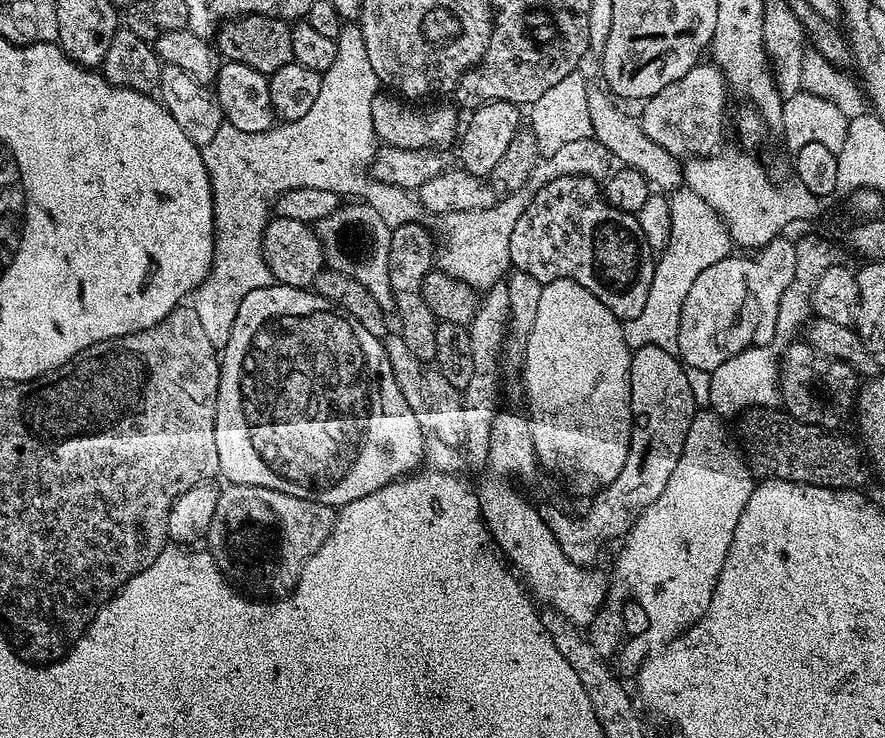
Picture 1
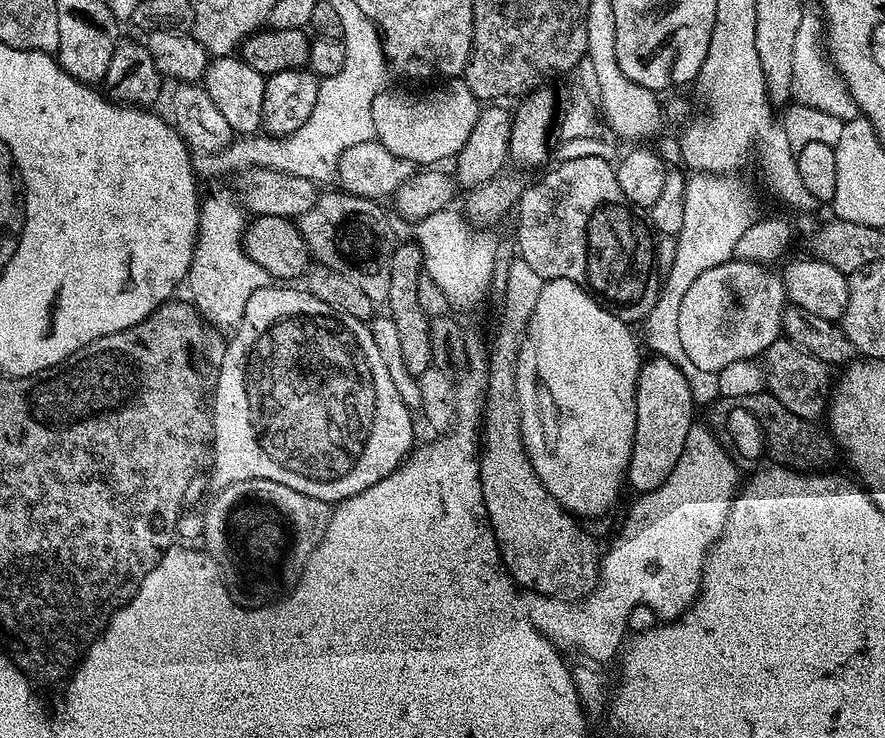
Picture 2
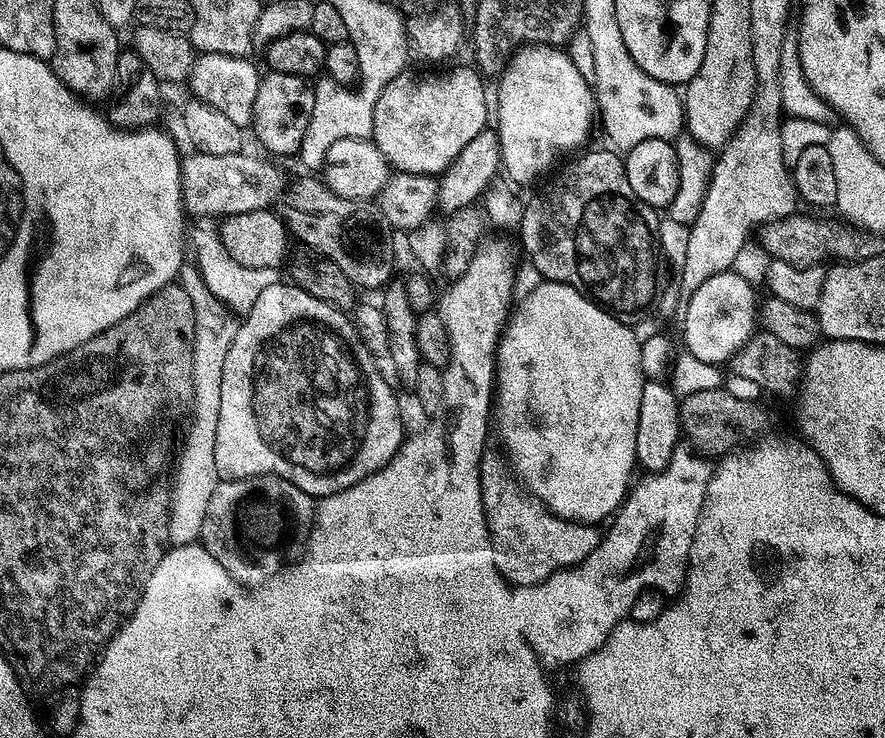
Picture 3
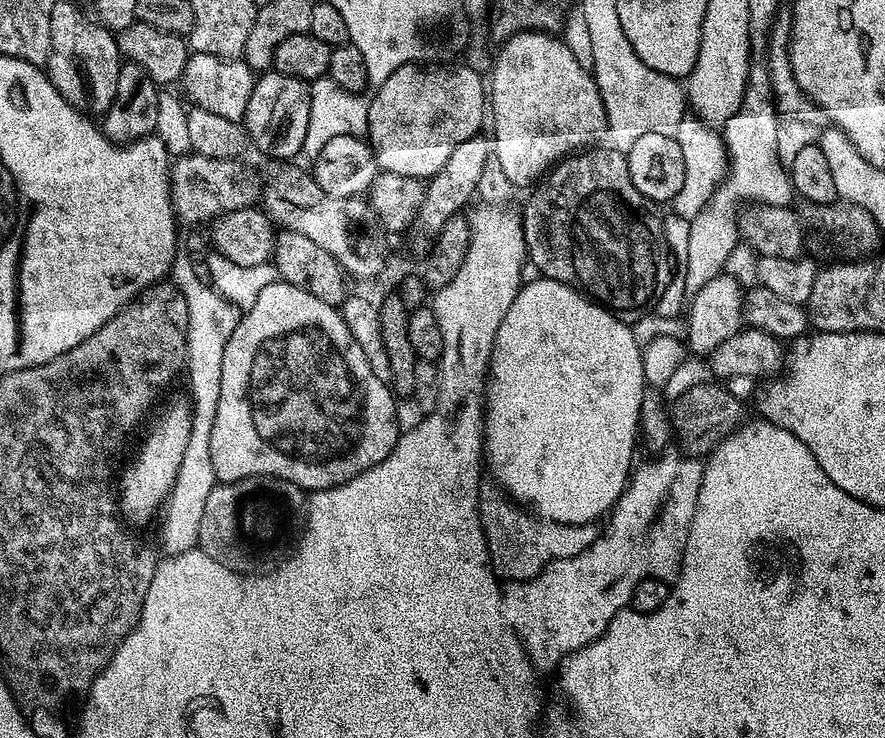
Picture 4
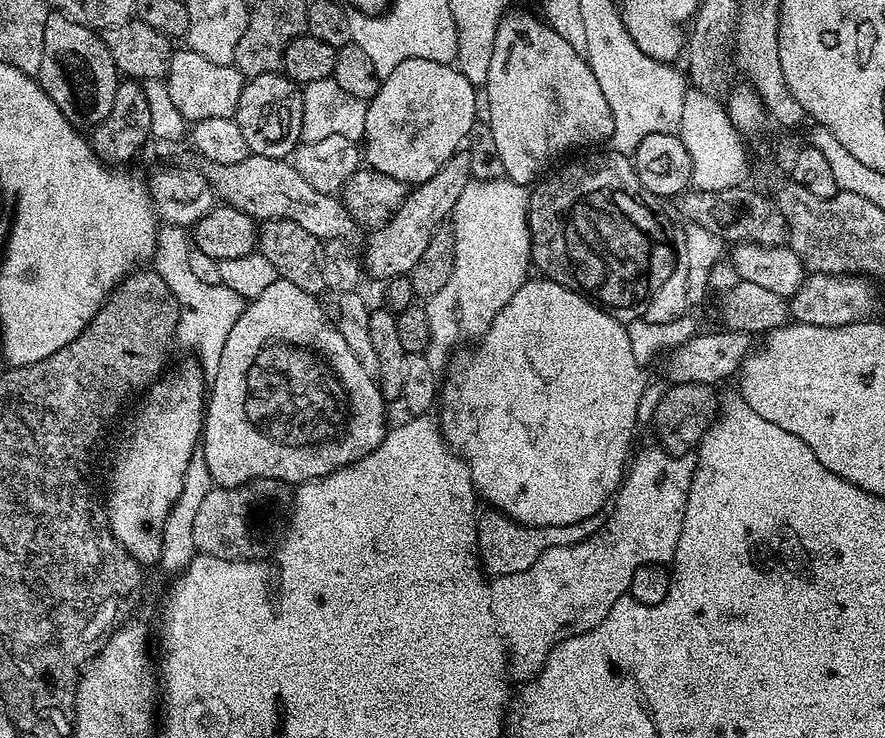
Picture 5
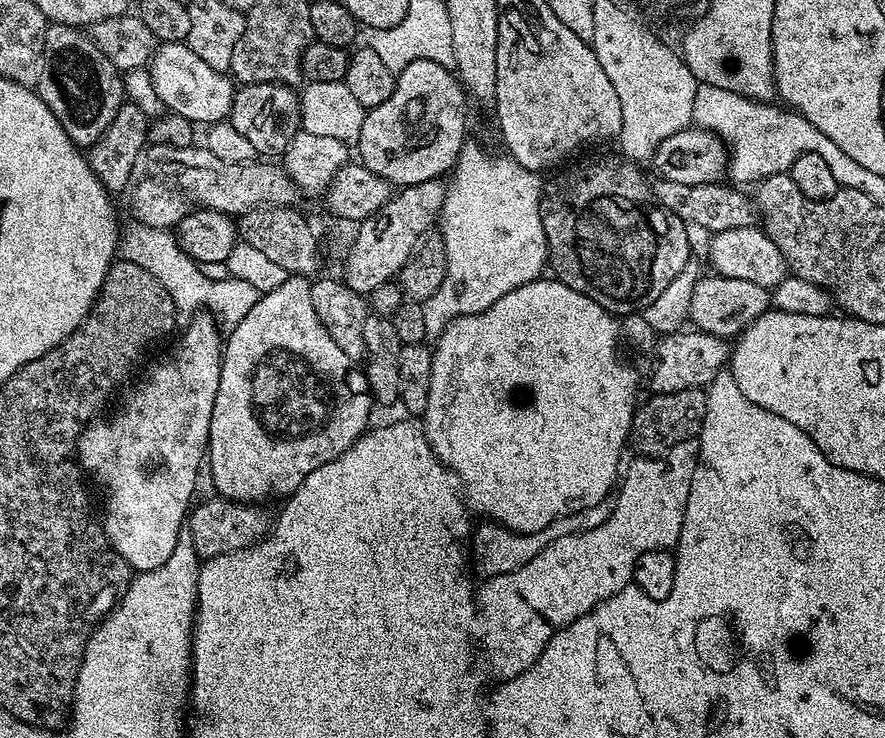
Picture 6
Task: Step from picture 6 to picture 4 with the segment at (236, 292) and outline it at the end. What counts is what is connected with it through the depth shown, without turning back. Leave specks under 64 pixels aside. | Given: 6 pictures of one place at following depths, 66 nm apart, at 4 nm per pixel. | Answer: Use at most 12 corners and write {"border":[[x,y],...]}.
{"border":[[184,252],[170,278],[186,301],[189,444],[210,440],[222,357],[241,309]]}

